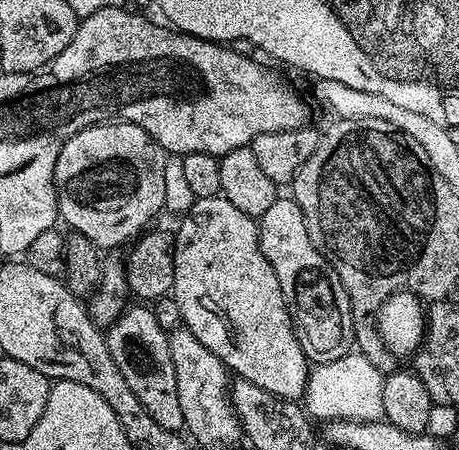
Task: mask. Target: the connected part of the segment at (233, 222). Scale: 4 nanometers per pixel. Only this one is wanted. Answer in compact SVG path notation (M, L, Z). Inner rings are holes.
M220 196L196 199L193 206L184 213L180 222L181 227L175 230L175 241L173 243L175 248L175 280L173 281L171 297L179 304L183 326L189 329L199 340L199 343L217 356L237 378L245 378L252 384L257 384L259 388L266 389L267 392L271 392L280 398L304 399L305 388L309 384L311 363L305 357L303 348L293 331L293 317L289 315L289 309L283 296L283 288L279 288L279 276L275 276L275 268L271 268L267 256L263 256L261 251L261 235L258 223L251 216L239 212L239 208L235 208L235 204L231 204L231 200Z

